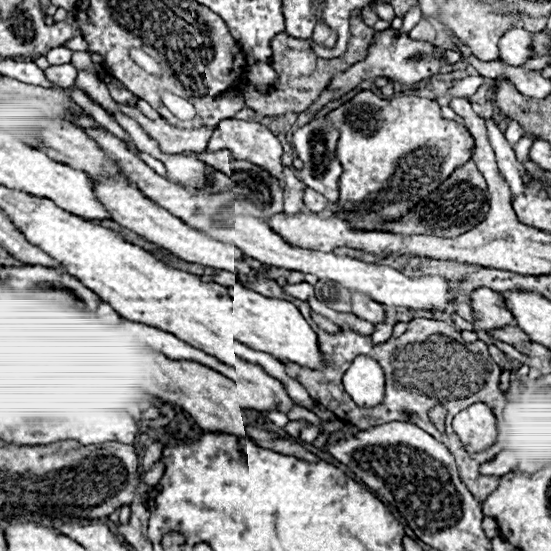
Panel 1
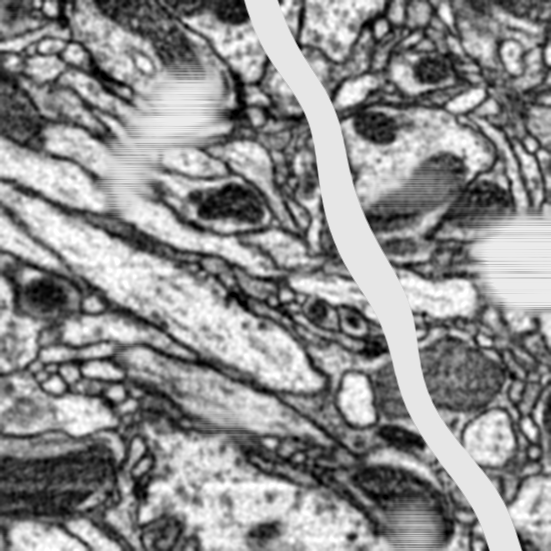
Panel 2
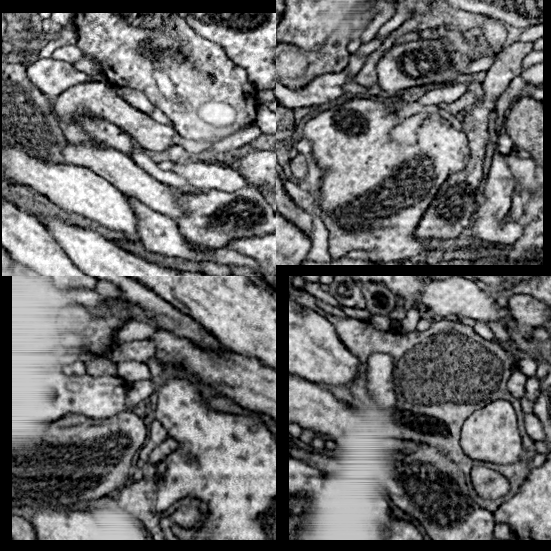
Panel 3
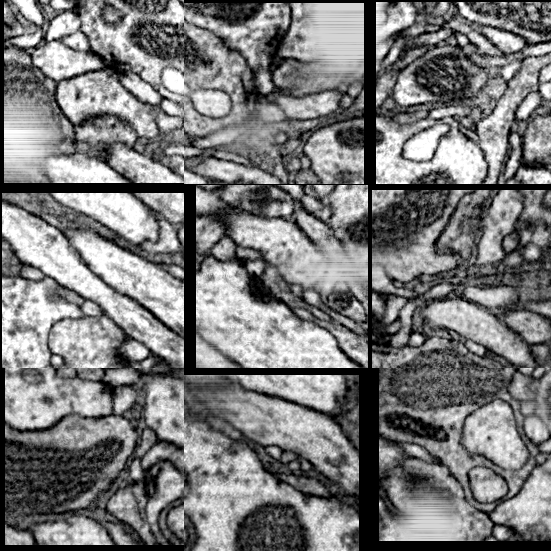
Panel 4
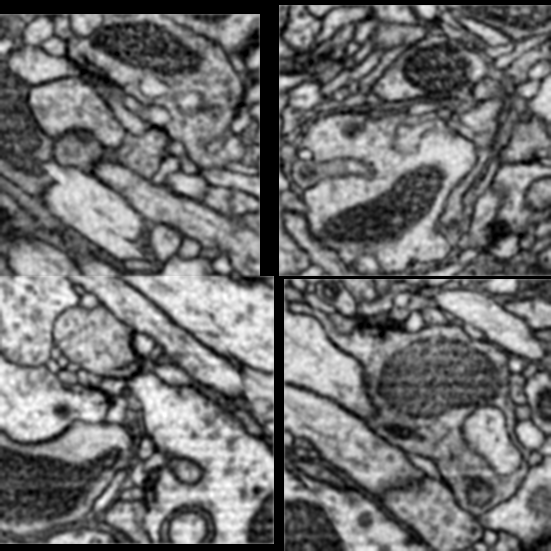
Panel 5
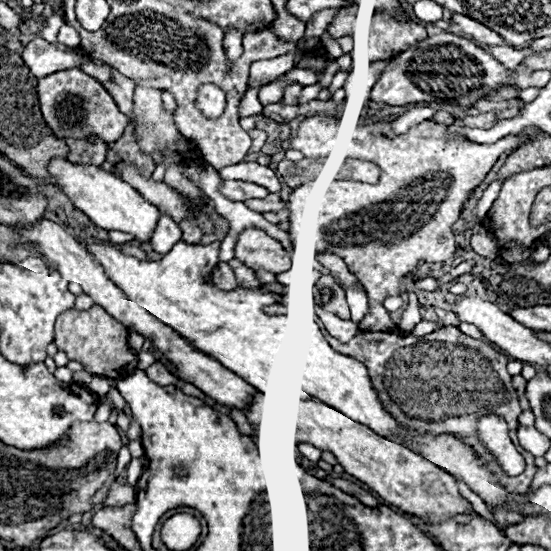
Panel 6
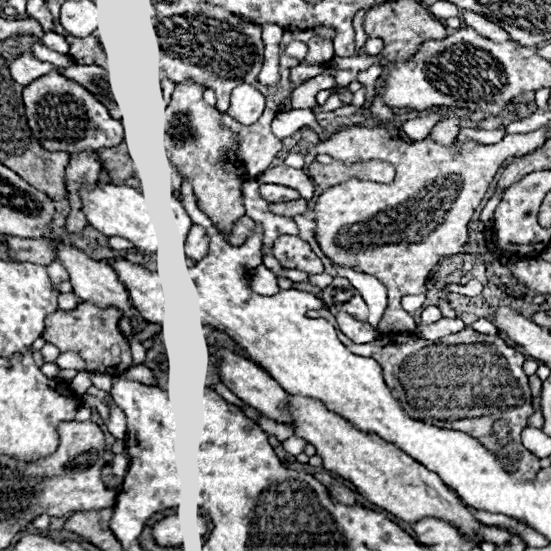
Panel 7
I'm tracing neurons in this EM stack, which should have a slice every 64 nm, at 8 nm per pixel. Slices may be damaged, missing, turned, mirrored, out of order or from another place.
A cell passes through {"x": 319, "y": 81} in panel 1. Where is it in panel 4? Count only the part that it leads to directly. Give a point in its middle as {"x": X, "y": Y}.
{"x": 300, "y": 79}

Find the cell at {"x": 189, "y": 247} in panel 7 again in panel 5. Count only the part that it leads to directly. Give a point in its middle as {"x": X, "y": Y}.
{"x": 166, "y": 241}

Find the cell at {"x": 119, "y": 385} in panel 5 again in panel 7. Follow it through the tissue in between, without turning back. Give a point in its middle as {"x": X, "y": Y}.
{"x": 81, "y": 384}

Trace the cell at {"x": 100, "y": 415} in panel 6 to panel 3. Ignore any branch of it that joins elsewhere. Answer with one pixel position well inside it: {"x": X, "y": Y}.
{"x": 137, "y": 392}

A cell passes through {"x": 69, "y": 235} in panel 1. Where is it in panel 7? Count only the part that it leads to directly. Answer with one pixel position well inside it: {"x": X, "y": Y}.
{"x": 303, "y": 353}

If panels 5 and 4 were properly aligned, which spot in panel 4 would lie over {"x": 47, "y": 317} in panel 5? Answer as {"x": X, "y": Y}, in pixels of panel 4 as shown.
{"x": 43, "y": 323}

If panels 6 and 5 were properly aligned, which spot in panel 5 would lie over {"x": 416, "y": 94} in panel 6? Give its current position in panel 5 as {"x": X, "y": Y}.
{"x": 413, "y": 92}

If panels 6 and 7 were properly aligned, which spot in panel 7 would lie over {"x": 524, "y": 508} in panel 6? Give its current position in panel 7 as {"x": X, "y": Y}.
{"x": 503, "y": 501}

